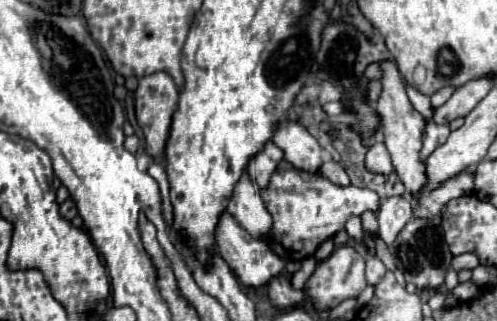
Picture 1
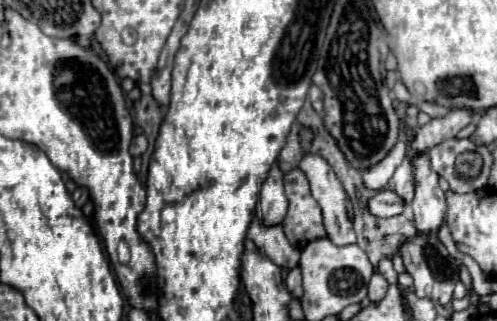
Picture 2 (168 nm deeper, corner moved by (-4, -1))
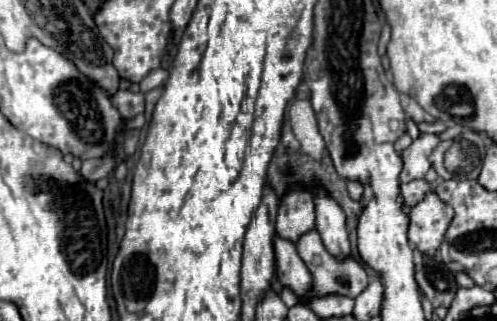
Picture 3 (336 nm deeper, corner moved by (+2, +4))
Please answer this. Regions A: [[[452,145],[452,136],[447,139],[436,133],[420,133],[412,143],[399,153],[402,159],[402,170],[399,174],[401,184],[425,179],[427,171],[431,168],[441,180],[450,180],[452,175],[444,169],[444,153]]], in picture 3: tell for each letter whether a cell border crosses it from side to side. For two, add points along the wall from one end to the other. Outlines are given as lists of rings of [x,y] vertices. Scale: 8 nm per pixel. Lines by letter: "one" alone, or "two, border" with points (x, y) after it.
A: two, border (442, 137), (429, 154), (428, 160), (431, 167)

